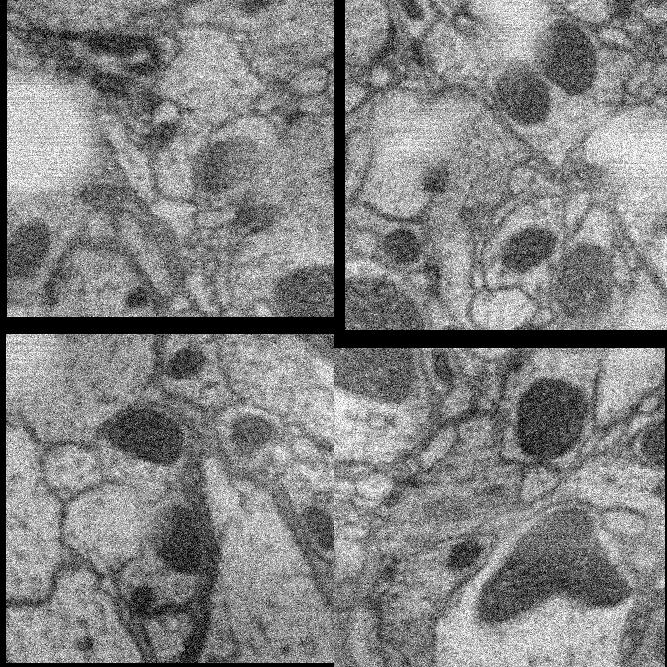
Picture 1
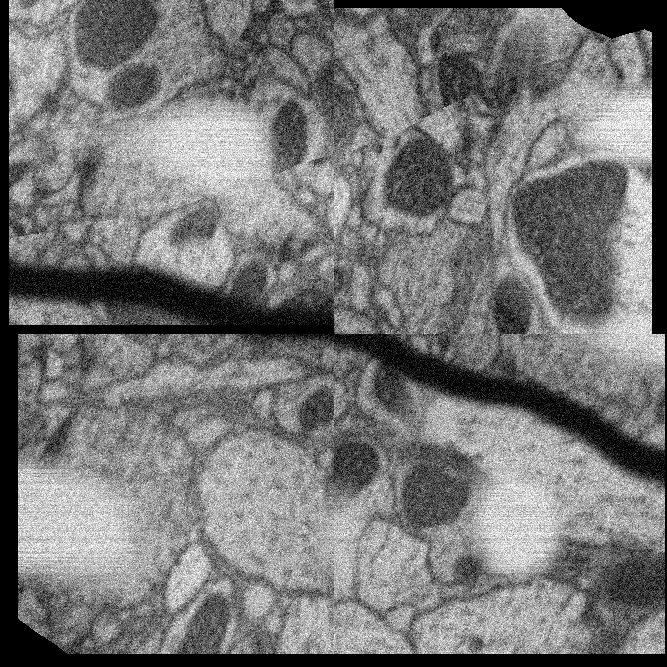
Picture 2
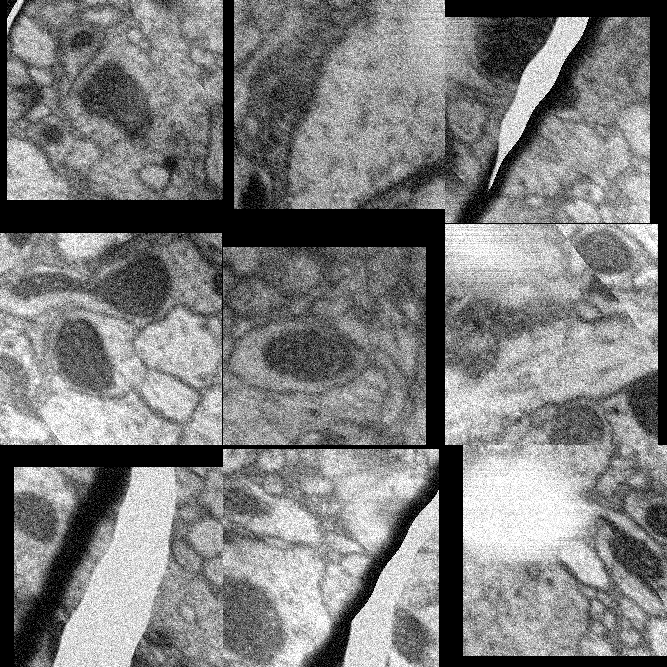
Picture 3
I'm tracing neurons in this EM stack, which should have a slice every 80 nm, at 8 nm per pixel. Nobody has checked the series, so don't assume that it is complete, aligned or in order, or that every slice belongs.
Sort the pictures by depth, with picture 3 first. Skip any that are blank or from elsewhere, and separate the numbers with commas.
3, 2, 1

